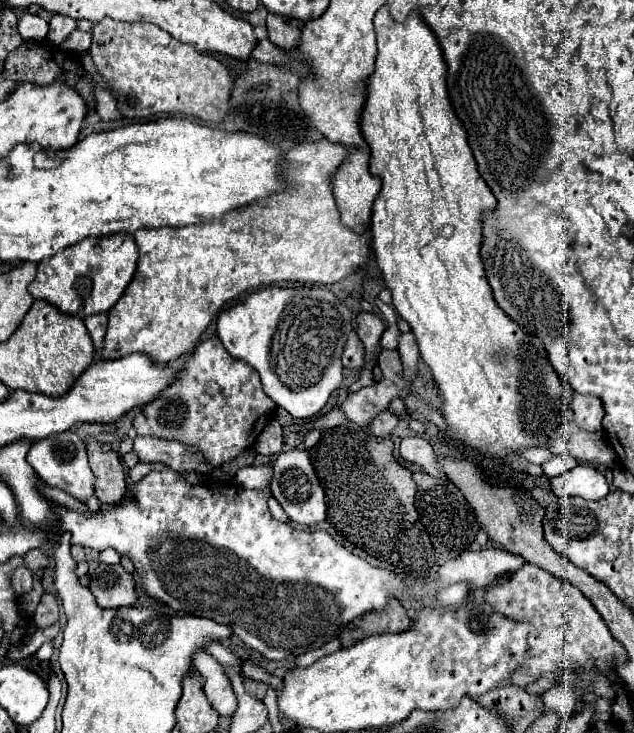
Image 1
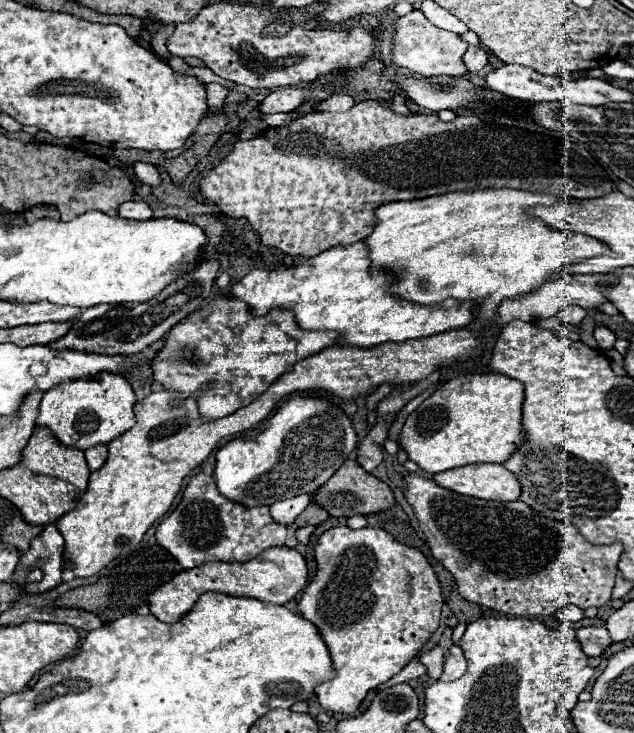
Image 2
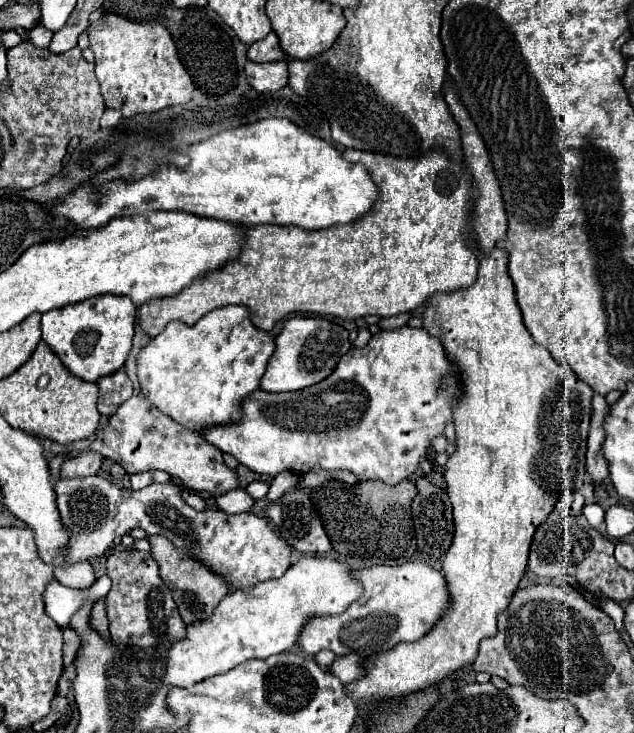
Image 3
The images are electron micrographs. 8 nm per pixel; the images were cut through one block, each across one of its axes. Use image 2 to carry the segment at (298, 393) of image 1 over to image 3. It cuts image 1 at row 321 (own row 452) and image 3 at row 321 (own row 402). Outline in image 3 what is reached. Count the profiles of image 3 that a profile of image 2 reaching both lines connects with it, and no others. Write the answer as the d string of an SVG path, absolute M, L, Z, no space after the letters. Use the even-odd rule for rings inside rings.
M290 316L284 320L282 332L276 336L276 348L266 364L260 388L266 392L292 392L322 382L336 368L340 356L350 350L348 330L328 318Z

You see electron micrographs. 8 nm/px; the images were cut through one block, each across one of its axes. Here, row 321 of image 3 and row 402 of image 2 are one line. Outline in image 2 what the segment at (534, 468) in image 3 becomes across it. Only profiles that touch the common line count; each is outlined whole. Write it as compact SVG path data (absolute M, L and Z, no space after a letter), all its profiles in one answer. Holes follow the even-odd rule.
M466 374L452 378L406 418L398 444L406 452L408 460L416 462L424 472L430 474L446 472L466 464L502 464L522 444L522 402L524 384L514 378L502 374Z

